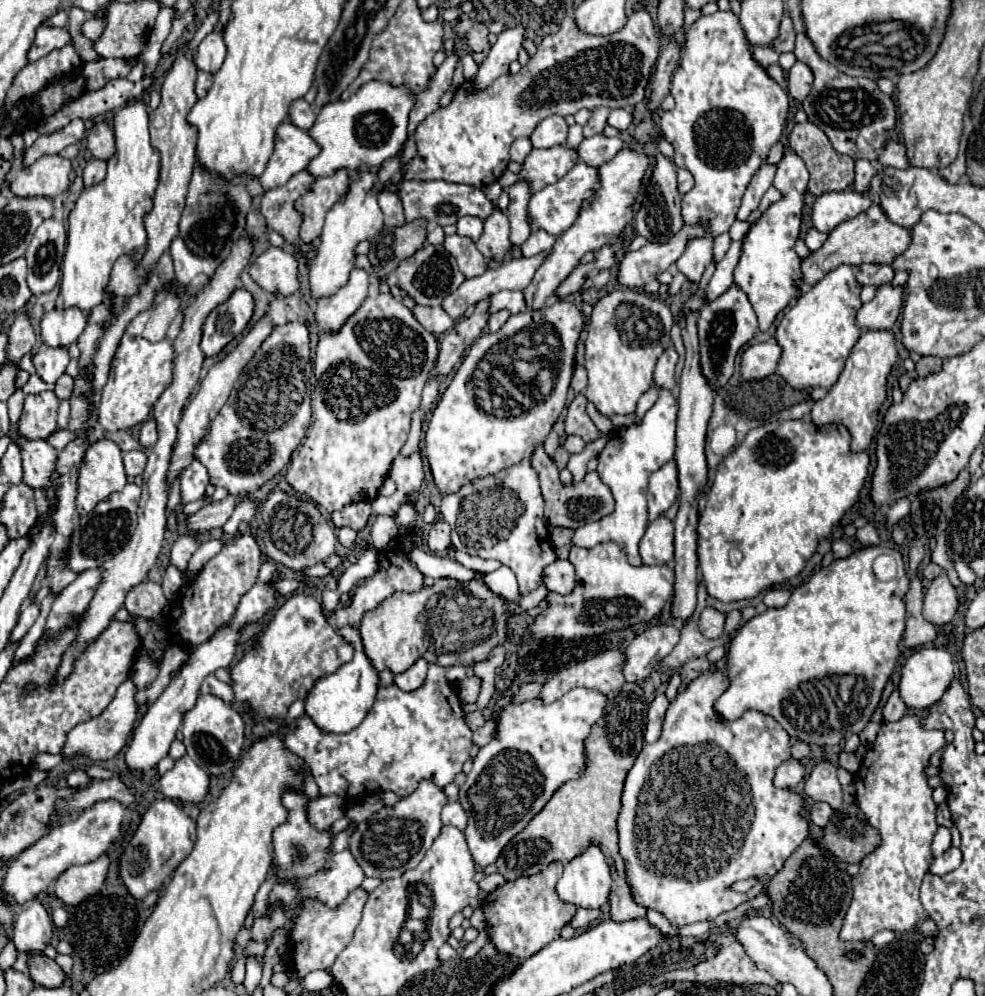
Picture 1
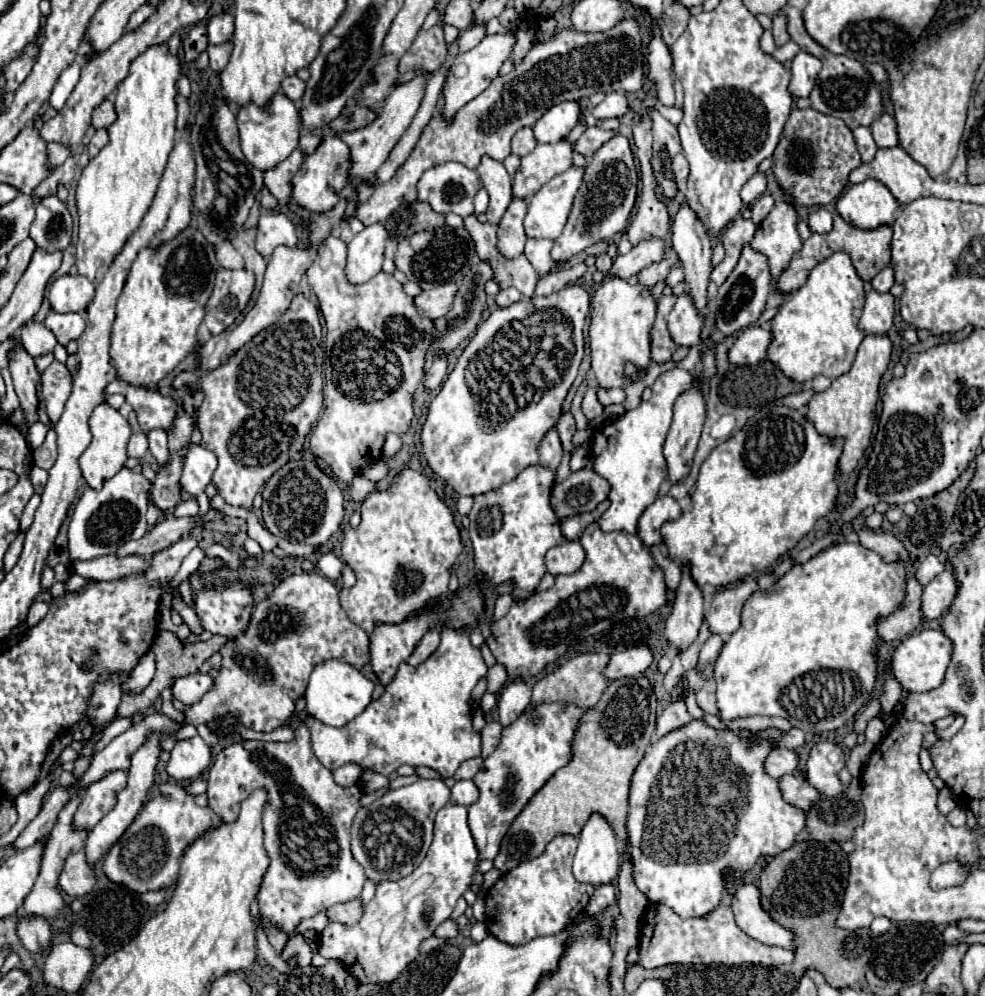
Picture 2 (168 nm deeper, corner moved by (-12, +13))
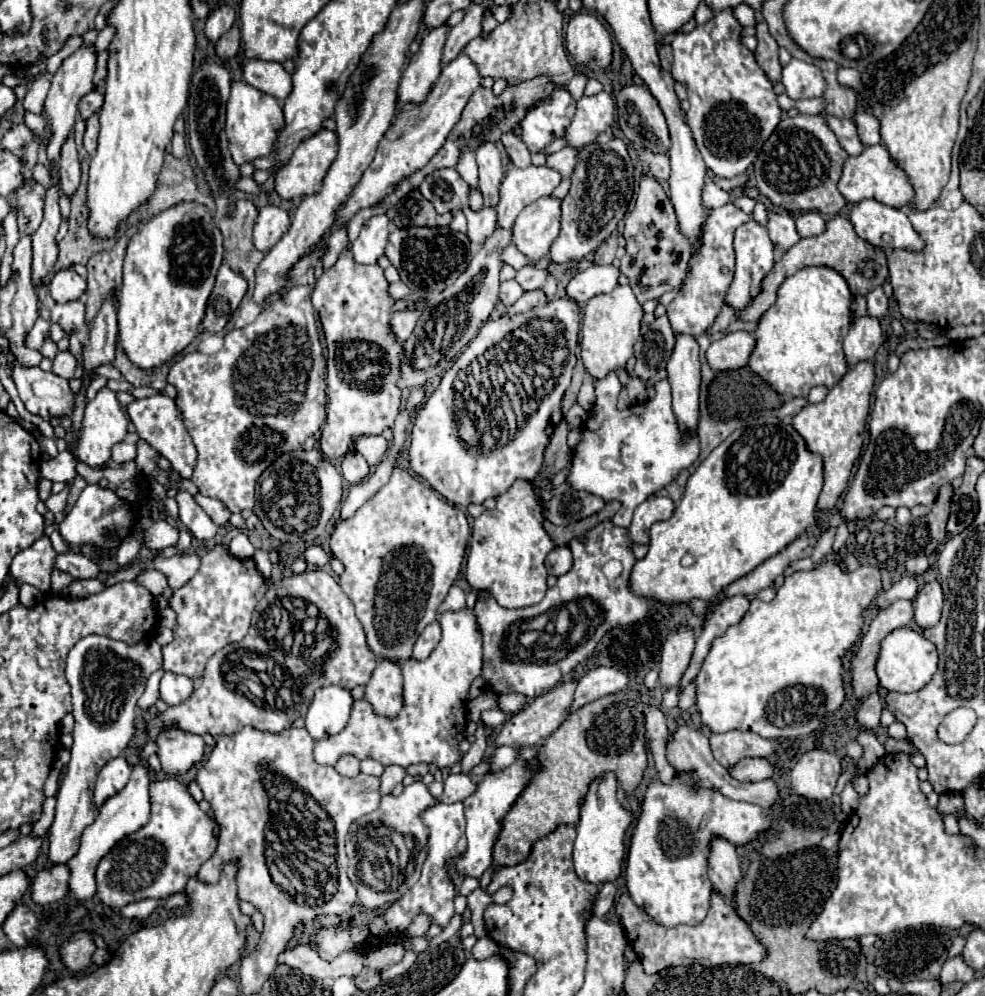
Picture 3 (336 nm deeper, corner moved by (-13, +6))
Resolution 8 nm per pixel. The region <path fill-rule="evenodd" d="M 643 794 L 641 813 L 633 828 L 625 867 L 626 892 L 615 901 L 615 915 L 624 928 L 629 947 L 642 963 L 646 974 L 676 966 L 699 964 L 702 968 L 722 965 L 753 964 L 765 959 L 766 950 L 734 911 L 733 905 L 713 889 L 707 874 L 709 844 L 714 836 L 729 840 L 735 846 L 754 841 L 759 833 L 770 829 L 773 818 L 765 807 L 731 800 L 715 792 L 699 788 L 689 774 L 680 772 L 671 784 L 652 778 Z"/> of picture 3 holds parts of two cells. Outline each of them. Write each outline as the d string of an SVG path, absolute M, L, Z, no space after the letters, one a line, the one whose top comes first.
M680 772L671 784L663 784L652 778L643 794L641 813L633 828L630 847L627 849L625 867L626 892L644 910L654 923L662 927L673 928L681 924L694 926L700 924L710 908L710 899L714 891L707 874L709 844L714 836L729 840L735 846L754 841L759 833L770 829L773 818L765 807L744 801L731 800L715 792L699 788L689 774Z
M713 891L710 908L700 924L681 924L673 928L662 927L634 904L627 892L618 895L615 901L615 915L624 928L629 947L642 963L646 974L656 974L661 970L676 966L699 964L702 968L722 965L753 964L765 959L766 950L756 940L754 934L734 911L733 905L718 891Z

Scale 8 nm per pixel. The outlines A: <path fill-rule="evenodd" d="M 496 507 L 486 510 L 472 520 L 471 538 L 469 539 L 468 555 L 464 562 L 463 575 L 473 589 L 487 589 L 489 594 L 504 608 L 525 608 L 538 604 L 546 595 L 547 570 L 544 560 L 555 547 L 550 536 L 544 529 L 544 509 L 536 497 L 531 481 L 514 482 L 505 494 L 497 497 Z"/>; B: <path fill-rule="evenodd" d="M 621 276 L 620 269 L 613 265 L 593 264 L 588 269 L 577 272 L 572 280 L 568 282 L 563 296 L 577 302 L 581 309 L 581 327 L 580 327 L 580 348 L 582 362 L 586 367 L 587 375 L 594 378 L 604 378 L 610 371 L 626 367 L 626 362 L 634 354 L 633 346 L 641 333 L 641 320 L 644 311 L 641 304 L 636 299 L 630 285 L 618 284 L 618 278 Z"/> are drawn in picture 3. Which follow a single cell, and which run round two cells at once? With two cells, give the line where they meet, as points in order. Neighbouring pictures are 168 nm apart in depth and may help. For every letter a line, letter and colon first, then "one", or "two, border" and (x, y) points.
A: one
B: two, border (617, 282), (610, 291), (597, 293), (582, 306)

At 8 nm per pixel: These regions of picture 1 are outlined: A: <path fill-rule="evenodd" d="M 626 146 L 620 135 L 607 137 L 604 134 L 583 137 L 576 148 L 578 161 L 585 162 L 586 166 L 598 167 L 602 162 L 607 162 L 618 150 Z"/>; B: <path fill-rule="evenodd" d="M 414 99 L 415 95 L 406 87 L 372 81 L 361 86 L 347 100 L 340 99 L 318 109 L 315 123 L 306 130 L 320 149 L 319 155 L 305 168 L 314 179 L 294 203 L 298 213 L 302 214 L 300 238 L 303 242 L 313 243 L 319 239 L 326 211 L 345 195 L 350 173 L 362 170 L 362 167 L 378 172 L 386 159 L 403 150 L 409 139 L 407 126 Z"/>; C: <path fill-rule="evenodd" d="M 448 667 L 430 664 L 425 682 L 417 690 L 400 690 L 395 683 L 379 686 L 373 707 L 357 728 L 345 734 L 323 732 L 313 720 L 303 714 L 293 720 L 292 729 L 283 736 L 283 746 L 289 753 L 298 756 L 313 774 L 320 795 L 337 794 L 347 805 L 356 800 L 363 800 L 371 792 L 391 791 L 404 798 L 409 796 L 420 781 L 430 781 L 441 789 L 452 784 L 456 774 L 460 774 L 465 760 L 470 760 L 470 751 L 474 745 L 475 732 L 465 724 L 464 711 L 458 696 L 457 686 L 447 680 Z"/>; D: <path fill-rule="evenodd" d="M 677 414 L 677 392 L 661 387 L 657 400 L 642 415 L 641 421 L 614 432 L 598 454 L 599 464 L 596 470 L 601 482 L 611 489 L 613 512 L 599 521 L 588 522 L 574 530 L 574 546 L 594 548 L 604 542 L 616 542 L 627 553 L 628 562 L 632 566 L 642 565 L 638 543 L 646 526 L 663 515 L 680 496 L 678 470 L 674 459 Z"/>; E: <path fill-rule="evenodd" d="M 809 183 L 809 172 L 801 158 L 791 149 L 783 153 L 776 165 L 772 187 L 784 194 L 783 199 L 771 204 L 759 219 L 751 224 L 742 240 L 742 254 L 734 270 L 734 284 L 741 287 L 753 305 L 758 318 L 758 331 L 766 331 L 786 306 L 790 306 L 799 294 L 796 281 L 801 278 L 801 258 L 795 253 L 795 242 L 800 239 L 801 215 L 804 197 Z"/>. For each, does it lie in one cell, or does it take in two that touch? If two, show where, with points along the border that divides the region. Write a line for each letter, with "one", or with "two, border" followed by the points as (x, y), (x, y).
A: one
B: two, border (349, 173), (345, 169), (340, 168), (332, 173), (314, 177)
C: one
D: two, border (673, 459), (670, 458), (649, 475), (645, 496), (648, 522)
E: one

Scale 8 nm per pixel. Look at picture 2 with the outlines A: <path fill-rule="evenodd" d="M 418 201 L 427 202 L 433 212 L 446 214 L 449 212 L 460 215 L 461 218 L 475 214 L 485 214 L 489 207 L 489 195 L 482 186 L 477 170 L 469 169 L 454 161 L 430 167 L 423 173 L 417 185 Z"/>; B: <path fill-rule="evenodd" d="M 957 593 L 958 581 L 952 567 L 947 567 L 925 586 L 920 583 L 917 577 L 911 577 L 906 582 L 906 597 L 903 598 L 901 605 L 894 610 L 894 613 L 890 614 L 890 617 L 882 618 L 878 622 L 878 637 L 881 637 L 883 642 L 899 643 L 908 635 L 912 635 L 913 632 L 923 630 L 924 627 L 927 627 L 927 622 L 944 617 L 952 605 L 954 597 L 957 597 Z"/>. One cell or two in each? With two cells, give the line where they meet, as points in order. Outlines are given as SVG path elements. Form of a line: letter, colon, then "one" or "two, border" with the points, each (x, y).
A: two, border (482, 186), (473, 197), (474, 213)
B: two, border (924, 586), (921, 594), (920, 611), (927, 621)

